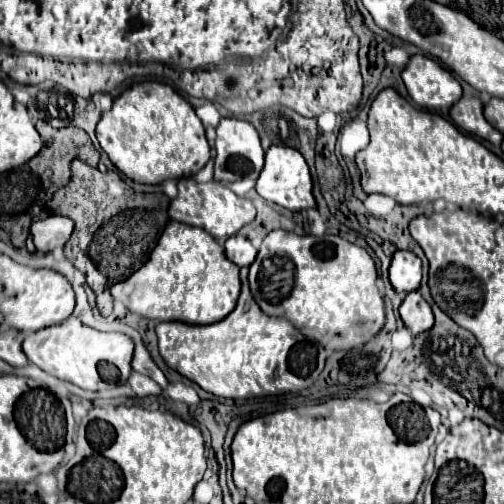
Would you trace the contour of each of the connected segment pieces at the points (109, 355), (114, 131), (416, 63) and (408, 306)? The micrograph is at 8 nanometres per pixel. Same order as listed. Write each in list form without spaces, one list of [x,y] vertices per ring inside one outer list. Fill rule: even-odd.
[[[69,316],[57,326],[49,326],[29,334],[23,342],[23,352],[47,374],[67,380],[85,390],[107,390],[113,386],[121,386],[133,372],[133,342],[127,334],[99,332],[81,324],[75,316]]]
[[[139,82],[127,88],[121,96],[113,100],[109,112],[103,112],[97,124],[97,140],[109,160],[131,180],[141,184],[161,184],[167,178],[181,178],[197,174],[209,160],[209,142],[205,138],[205,128],[197,118],[193,106],[179,96],[171,86],[161,82]]]
[[[427,54],[411,56],[401,78],[419,108],[451,108],[463,96],[459,80]]]
[[[413,290],[405,296],[405,300],[399,306],[399,314],[405,326],[409,326],[413,334],[421,334],[433,326],[431,306],[425,302],[419,290]]]

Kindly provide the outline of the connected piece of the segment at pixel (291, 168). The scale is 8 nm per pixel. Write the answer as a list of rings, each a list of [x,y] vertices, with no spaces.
[[[271,146],[269,150],[265,150],[265,166],[257,178],[255,188],[257,188],[261,198],[265,198],[267,202],[275,202],[275,204],[279,204],[291,212],[315,208],[315,198],[311,192],[311,188],[313,188],[311,174],[309,174],[305,158],[295,148]]]

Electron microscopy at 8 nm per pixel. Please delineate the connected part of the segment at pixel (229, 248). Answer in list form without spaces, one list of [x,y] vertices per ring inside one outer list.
[[[231,236],[225,242],[225,254],[237,266],[251,266],[257,258],[257,248],[253,248],[253,244],[243,236]]]

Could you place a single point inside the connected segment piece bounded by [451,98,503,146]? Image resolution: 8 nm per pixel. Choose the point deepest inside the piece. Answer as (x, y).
(468, 113)

